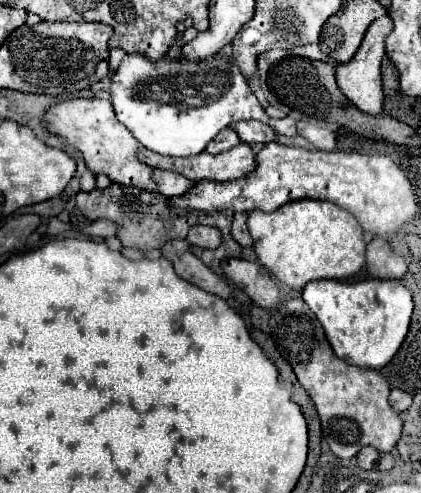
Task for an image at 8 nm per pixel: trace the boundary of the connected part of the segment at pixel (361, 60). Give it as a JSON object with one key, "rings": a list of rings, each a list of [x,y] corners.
{"rings":[[[386,14],[382,18],[376,18],[370,24],[370,28],[368,28],[368,32],[366,32],[356,56],[348,64],[340,64],[336,68],[336,80],[338,80],[340,90],[348,96],[350,102],[354,102],[366,114],[380,114],[384,110],[384,92],[382,92],[380,68],[382,68],[382,58],[384,58],[384,38],[390,32],[392,32],[390,16]]]}

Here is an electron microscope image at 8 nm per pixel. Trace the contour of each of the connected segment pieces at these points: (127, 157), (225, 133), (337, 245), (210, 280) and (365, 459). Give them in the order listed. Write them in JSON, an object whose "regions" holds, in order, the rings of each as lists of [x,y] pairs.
{"regions":[[[[76,98],[68,100],[62,104],[52,106],[46,114],[48,130],[66,138],[72,146],[76,146],[86,160],[86,166],[94,172],[100,174],[104,172],[110,176],[112,182],[120,182],[126,186],[138,186],[142,190],[150,192],[160,192],[166,198],[174,196],[184,196],[188,190],[192,190],[194,182],[184,178],[182,174],[172,174],[168,170],[158,170],[150,168],[148,164],[142,164],[138,160],[138,140],[118,122],[112,106],[98,106],[98,100],[88,100],[88,98]]],[[[224,128],[216,134],[216,138],[206,146],[206,152],[210,154],[220,154],[220,152],[226,152],[230,148],[234,148],[236,144],[240,144],[240,138],[238,134],[232,130],[232,128]]],[[[298,200],[270,214],[254,210],[248,230],[260,262],[292,290],[302,290],[312,280],[348,280],[364,268],[364,230],[352,212],[332,202]]],[[[170,240],[162,246],[162,256],[168,258],[180,278],[198,288],[216,294],[220,298],[230,298],[228,284],[216,276],[198,256],[194,256],[188,248],[188,240]]],[[[366,446],[366,448],[362,448],[360,452],[358,452],[358,466],[362,468],[362,470],[374,470],[376,468],[376,464],[378,464],[378,460],[380,460],[380,452],[378,450],[374,450],[374,448],[370,448],[370,446]]]]}

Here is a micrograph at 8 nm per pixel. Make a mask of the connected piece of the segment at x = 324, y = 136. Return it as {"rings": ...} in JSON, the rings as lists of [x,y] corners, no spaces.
{"rings":[[[298,122],[298,134],[304,136],[308,142],[312,142],[318,150],[334,150],[336,148],[336,136],[328,128],[312,126],[308,122]]]}

